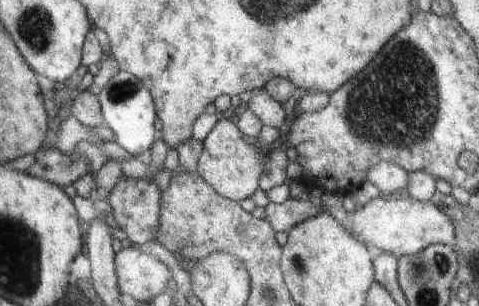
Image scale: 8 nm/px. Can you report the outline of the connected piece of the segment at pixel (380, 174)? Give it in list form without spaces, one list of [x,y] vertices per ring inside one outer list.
[[[384,161],[371,168],[367,180],[383,196],[392,196],[392,192],[406,191],[410,174],[398,165]]]

